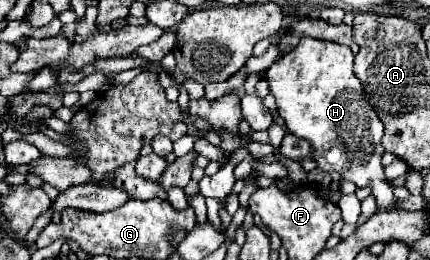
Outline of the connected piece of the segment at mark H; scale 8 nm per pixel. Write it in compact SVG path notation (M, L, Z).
M304 37L288 55L272 63L266 71L266 81L288 133L310 143L310 159L316 167L326 173L338 171L344 179L356 183L356 187L372 185L378 209L390 211L394 195L384 179L384 167L380 163L384 155L380 145L384 127L376 111L370 107L352 65L354 53L350 47Z

